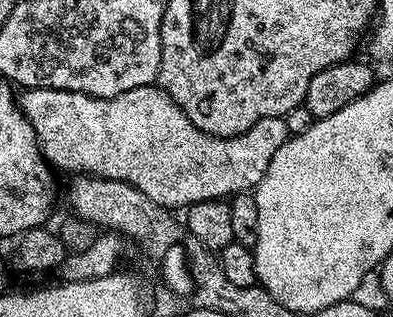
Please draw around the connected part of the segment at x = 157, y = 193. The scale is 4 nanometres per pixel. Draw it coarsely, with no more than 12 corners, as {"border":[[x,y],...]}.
{"border":[[156,84],[113,98],[28,88],[53,167],[159,206],[251,191],[284,118],[233,138]]}

